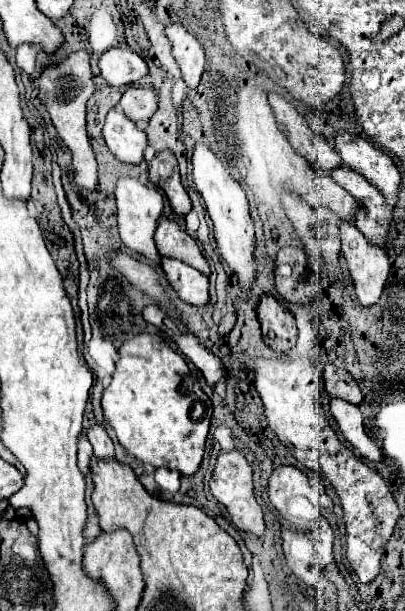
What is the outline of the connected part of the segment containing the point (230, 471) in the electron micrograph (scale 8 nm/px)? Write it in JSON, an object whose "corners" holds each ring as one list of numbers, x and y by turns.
{"corners":[[231,449,231,451,221,451,217,457,217,465,213,471,213,477,209,481,209,489,213,493,213,497,225,505,229,517,233,519,235,527,241,531,251,531,253,535,261,537,263,529,265,529,265,521,263,521,263,509,255,499,253,493,253,467,247,461,247,457,239,451,239,449]]}

